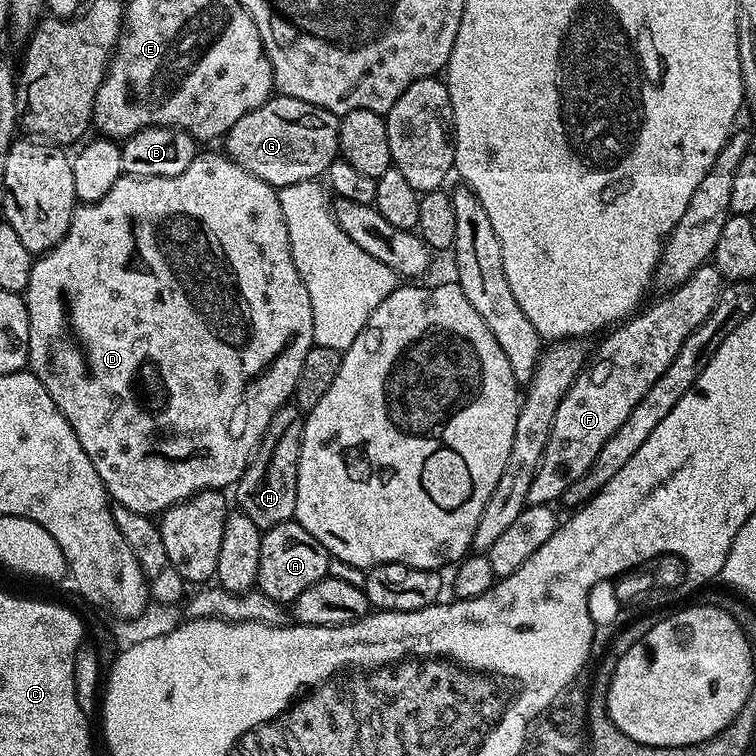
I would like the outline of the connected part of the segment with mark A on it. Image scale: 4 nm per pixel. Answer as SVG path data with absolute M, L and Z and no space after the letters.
M295 519L282 522L278 526L267 529L262 535L262 554L258 557L258 578L256 579L256 588L266 594L266 598L274 598L282 606L291 605L293 600L302 594L314 582L324 579L329 575L330 557L314 538L301 524L296 523Z

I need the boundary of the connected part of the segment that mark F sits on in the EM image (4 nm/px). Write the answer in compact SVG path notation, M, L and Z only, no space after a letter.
M706 263L694 270L686 282L661 295L664 297L657 304L637 311L607 333L604 345L594 352L590 363L578 374L570 390L566 390L566 398L558 402L538 474L534 474L534 483L530 485L529 504L551 505L559 501L564 491L590 470L590 462L598 458L598 450L606 446L606 438L630 418L630 410L642 402L646 390L666 374L666 366L674 362L678 350L682 350L682 342L706 322L725 283L715 263Z

